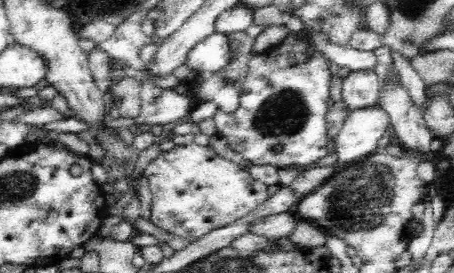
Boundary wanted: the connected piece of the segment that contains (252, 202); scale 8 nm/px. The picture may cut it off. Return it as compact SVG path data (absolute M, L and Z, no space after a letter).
M194 142L181 146L175 145L171 150L159 153L154 160L145 166L144 176L149 181L149 189L153 195L150 221L169 234L183 236L190 242L215 228L235 222L238 218L254 211L259 204L263 204L263 201L270 197L268 187L263 182L255 180L245 168L219 156L209 145L201 146Z

